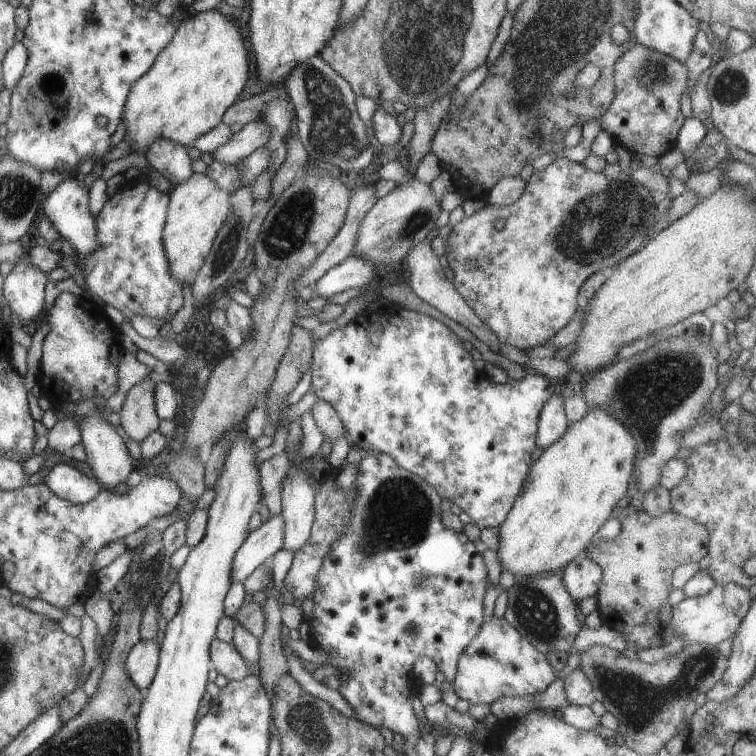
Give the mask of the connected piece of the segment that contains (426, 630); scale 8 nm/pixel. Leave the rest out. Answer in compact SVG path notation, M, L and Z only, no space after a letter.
M371 453L363 456L356 465L353 485L352 489L355 490L356 495L350 500L348 525L342 535L330 544L330 549L323 557L316 574L312 590L312 620L309 620L309 626L313 632L308 636L307 644L312 648L323 650L327 654L328 659L323 661L323 665L331 664L338 670L338 679L333 686L350 706L355 719L376 729L387 728L393 734L400 734L405 742L415 746L420 735L417 730L417 718L415 718L409 703L409 696L417 696L421 683L412 675L413 662L421 656L427 656L436 664L436 670L443 673L444 680L452 681L454 679L457 659L472 641L474 634L477 634L480 624L485 619L482 602L485 594L486 569L480 554L477 553L477 550L473 550L470 540L461 531L455 532L449 528L443 528L439 521L441 498L437 491L429 486L429 483L422 481L421 477L397 466L397 463L388 454Z

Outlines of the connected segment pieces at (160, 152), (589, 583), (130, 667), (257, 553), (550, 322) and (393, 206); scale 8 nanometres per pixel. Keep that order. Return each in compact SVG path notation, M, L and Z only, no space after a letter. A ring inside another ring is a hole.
M156 139L144 154L150 169L159 172L170 184L179 185L193 174L186 146Z
M577 555L563 567L560 579L569 596L571 596L575 602L579 603L583 598L589 598L589 596L595 596L595 594L597 594L601 580L601 569L596 562L589 560L586 556Z
M158 639L137 641L129 649L127 658L124 662L126 673L129 675L131 682L133 682L133 684L142 691L144 691L149 686L149 683L152 681L156 671L156 666L158 663L158 652L160 649L160 646L156 643L157 641Z
M281 513L271 515L252 530L237 549L233 557L230 577L232 582L243 582L244 578L265 560L282 548L284 522Z
M564 156L557 158L542 170L533 171L529 176L529 180L525 183L524 191L515 202L503 206L485 205L477 210L469 217L463 217L455 225L453 225L447 235L446 240L448 249L445 252L443 263L447 264L453 271L453 288L457 291L469 308L497 335L501 343L505 343L520 351L529 350L533 346L546 344L546 342L560 329L570 321L573 313L579 308L575 303L575 295L579 290L579 286L589 278L591 274L597 272L610 272L621 260L628 257L633 251L641 248L645 244L646 232L654 223L657 212L654 208L654 201L651 191L640 184L629 182L619 184L616 178L609 179L602 172L593 172L585 169L582 163L574 163L569 161ZM497 218L503 218L505 223L501 230L493 227L493 221ZM470 260L475 260L476 266L469 268L466 264Z
M410 176L407 181L396 184L385 196L378 198L367 211L359 225L351 255L370 260L382 272L402 265L409 249L425 239L440 211L431 187Z

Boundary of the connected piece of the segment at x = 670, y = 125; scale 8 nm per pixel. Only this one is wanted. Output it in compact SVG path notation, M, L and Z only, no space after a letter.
M637 43L614 62L613 78L614 95L600 116L600 128L612 136L614 144L658 159L675 146L674 140L685 120L679 111L679 98L687 81L685 64Z

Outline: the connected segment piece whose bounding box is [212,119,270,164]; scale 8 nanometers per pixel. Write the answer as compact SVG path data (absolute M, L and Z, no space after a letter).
M253 119L246 122L239 132L233 133L224 145L212 152L213 160L235 164L259 146L264 146L269 139L268 124L261 119Z

